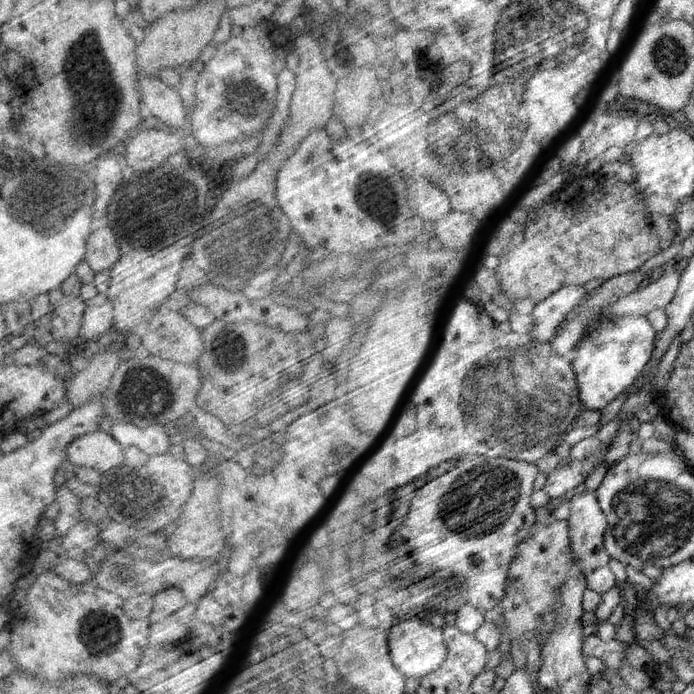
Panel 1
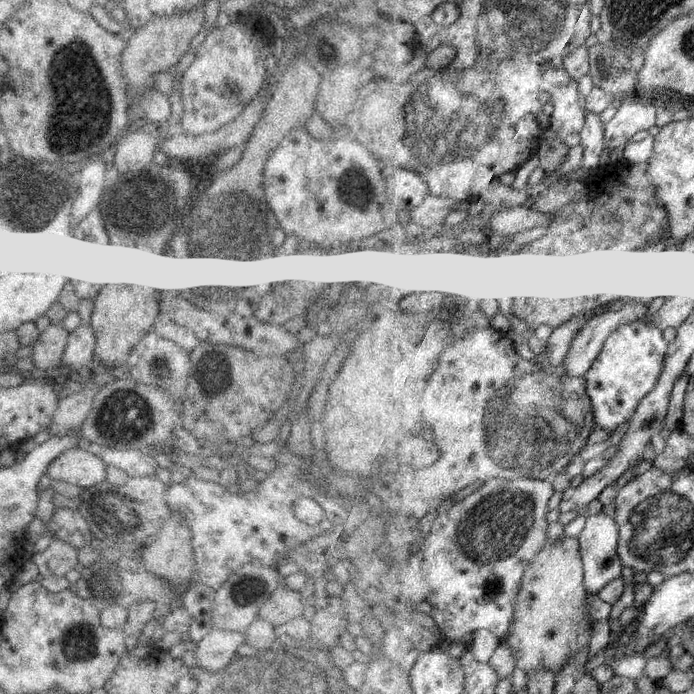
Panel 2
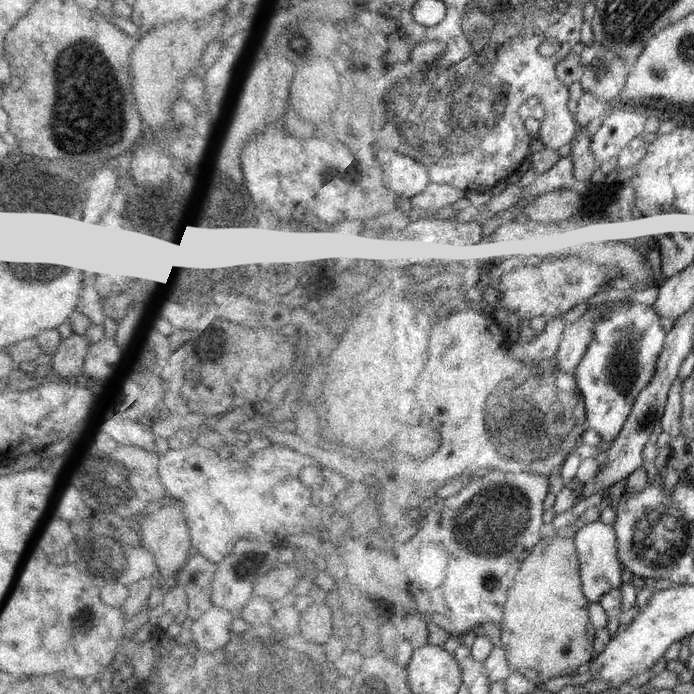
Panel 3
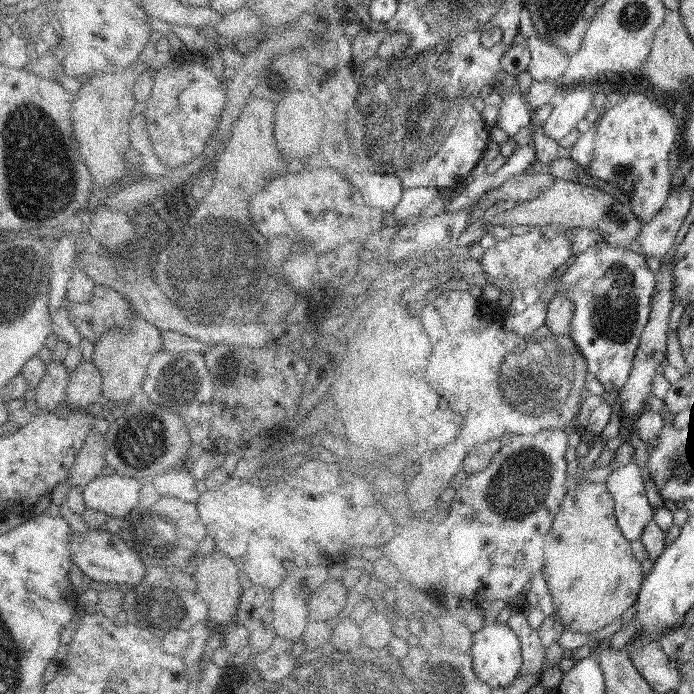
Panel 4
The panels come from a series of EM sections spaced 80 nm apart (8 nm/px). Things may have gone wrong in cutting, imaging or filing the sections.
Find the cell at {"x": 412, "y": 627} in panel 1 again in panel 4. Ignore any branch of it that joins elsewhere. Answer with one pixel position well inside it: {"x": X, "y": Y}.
{"x": 498, "y": 653}

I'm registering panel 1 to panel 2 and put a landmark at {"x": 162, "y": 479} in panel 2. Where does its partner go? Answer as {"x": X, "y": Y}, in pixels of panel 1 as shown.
{"x": 181, "y": 461}

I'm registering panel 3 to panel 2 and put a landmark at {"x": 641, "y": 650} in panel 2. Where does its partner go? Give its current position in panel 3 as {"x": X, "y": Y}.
{"x": 640, "y": 660}

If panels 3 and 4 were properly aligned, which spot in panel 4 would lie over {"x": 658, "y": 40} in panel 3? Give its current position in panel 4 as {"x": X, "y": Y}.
{"x": 595, "y": 13}

